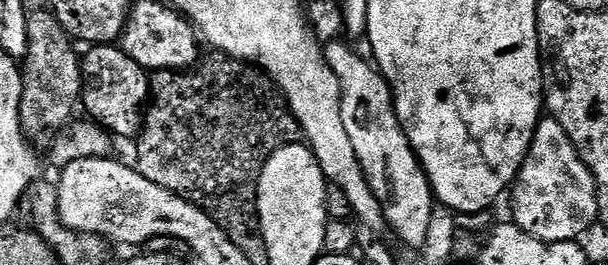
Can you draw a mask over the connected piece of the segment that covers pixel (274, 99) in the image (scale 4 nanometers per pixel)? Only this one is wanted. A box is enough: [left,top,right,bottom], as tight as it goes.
[135,54,301,199]

